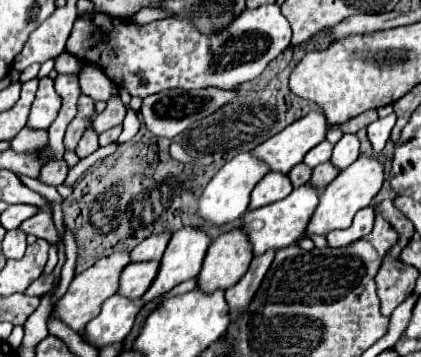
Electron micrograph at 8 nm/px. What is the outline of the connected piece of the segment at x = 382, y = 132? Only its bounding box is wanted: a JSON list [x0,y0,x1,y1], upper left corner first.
[368,113,396,153]

